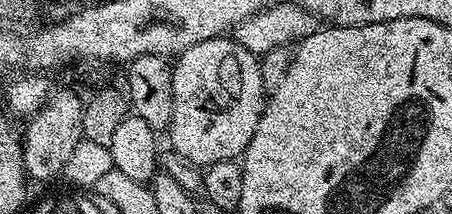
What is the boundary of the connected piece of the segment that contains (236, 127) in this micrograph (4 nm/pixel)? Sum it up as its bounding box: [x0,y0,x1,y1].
[166,35,266,167]

